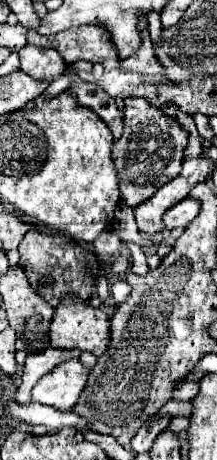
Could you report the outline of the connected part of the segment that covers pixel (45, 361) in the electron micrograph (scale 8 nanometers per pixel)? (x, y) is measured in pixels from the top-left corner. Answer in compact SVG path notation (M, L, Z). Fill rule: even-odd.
M48 348L44 350L42 354L30 354L26 358L26 364L28 364L28 376L32 378L42 378L44 374L48 374L54 366L58 366L60 362L64 360L70 360L74 358L74 352L68 352L68 350L58 350L58 348ZM38 370L40 370L40 376L38 376Z

